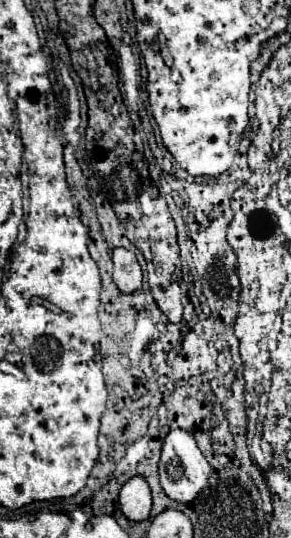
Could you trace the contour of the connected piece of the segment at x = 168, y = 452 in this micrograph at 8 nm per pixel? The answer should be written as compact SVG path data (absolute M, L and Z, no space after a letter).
M171 430L165 438L159 460L159 484L163 492L175 502L193 502L197 494L205 488L211 476L211 466L197 448L195 438L185 430Z

